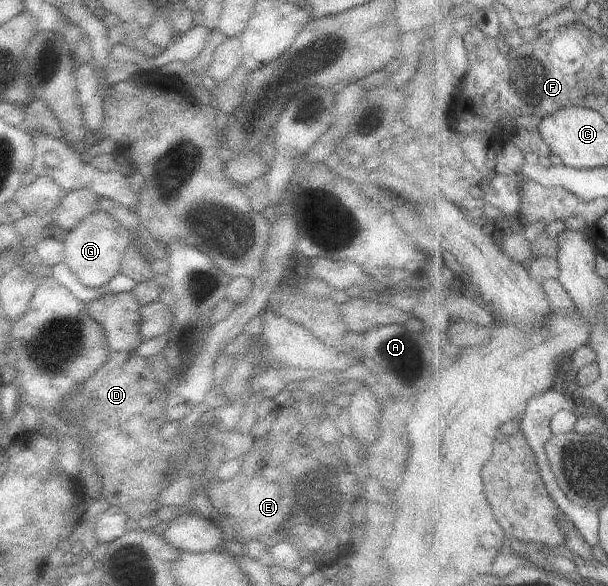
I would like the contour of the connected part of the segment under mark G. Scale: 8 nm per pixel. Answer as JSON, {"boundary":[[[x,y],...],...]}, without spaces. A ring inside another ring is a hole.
{"boundary":[[[102,209],[84,216],[64,240],[64,260],[78,282],[88,288],[102,288],[120,274],[120,262],[126,247],[133,242],[131,232]]]}

